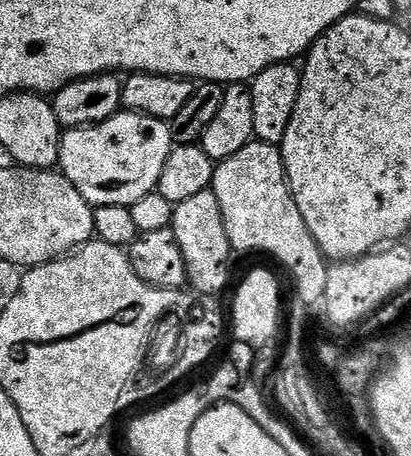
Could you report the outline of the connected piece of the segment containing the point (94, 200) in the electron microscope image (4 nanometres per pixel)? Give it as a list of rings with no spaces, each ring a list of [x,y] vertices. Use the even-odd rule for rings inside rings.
[[[120,111],[108,119],[95,125],[87,125],[84,129],[67,129],[62,134],[62,146],[58,156],[58,165],[63,177],[67,177],[84,195],[84,199],[92,207],[100,205],[134,205],[136,199],[144,199],[144,195],[155,192],[160,179],[160,171],[164,171],[164,163],[168,163],[168,155],[175,147],[170,134],[170,126],[160,119],[152,119],[143,113]]]

